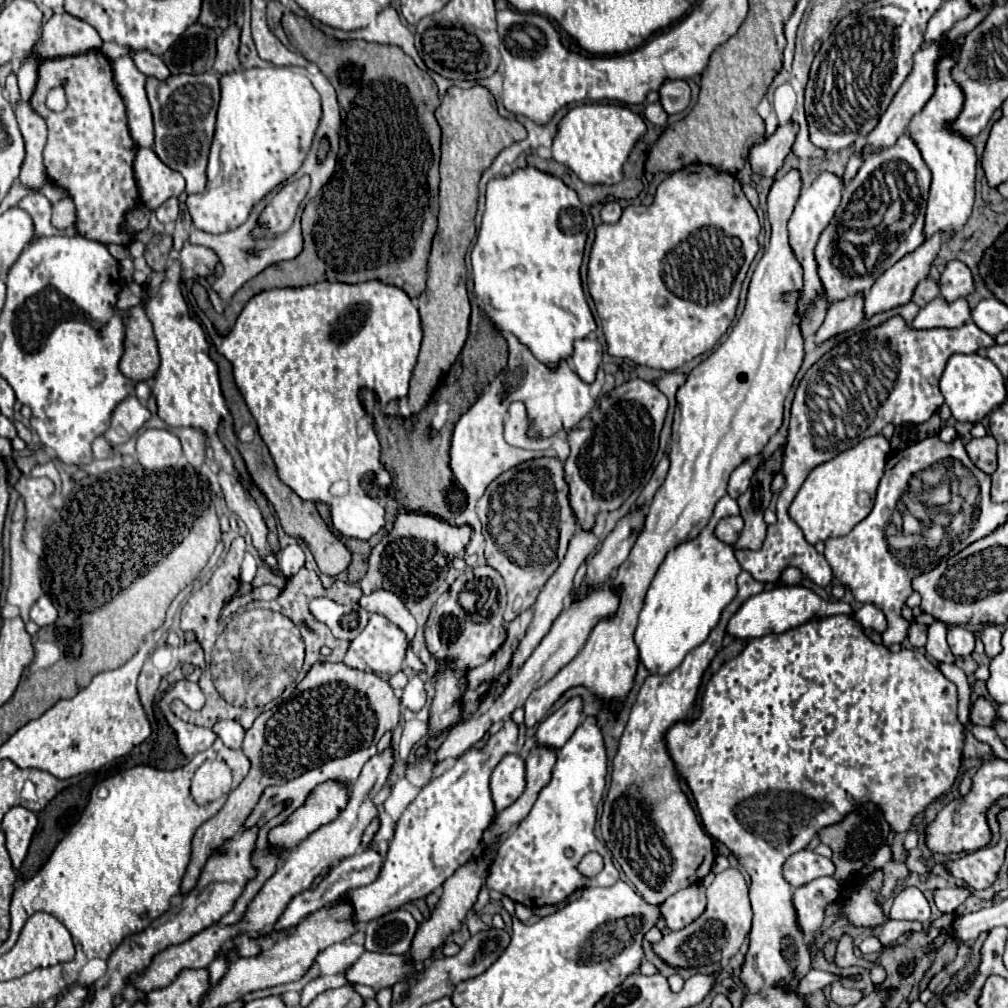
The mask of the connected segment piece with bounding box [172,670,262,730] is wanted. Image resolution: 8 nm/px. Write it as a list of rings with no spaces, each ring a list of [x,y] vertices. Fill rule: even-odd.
[[[204,670],[202,676],[200,676],[200,688],[206,696],[206,704],[202,710],[194,712],[190,710],[184,702],[176,700],[172,704],[172,712],[176,716],[180,716],[182,720],[186,722],[192,722],[196,726],[206,726],[206,728],[212,728],[218,720],[236,720],[242,724],[244,730],[248,730],[252,726],[252,722],[262,714],[262,708],[254,708],[254,710],[248,710],[248,708],[238,708],[238,706],[232,706],[228,704],[220,694],[218,690],[214,688],[212,684],[212,678],[210,678],[210,670]]]

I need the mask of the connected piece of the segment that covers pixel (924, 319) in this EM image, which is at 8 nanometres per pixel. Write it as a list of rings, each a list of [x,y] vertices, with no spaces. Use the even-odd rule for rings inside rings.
[[[942,296],[928,302],[912,322],[916,330],[930,328],[960,328],[970,316],[970,308],[966,298],[958,298],[954,302],[946,302]]]

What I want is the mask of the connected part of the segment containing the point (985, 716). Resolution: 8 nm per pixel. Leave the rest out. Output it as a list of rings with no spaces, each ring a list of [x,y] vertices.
[[[978,698],[972,706],[972,714],[970,714],[972,722],[978,724],[978,726],[994,726],[994,720],[996,720],[996,708],[984,700],[984,698]]]

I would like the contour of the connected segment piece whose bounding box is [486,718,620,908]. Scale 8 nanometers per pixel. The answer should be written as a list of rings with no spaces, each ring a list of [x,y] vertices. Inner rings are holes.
[[[584,718],[572,738],[556,752],[552,778],[540,790],[530,814],[498,844],[496,858],[486,874],[486,886],[528,908],[560,904],[578,888],[612,886],[620,878],[618,870],[612,864],[610,850],[594,836],[596,806],[604,794],[604,786],[606,748],[602,732],[596,718]],[[566,848],[572,848],[572,858],[564,854]],[[588,852],[598,852],[604,858],[604,870],[594,878],[586,878],[576,870],[578,862]]]

